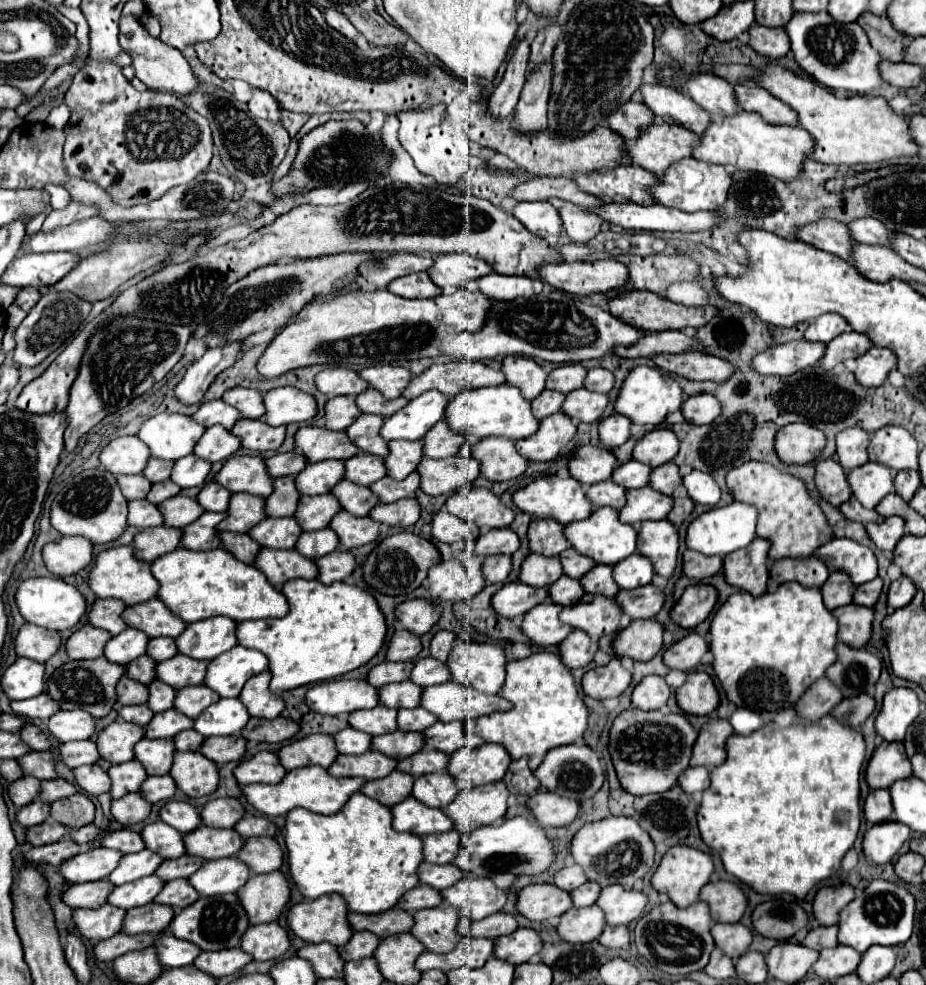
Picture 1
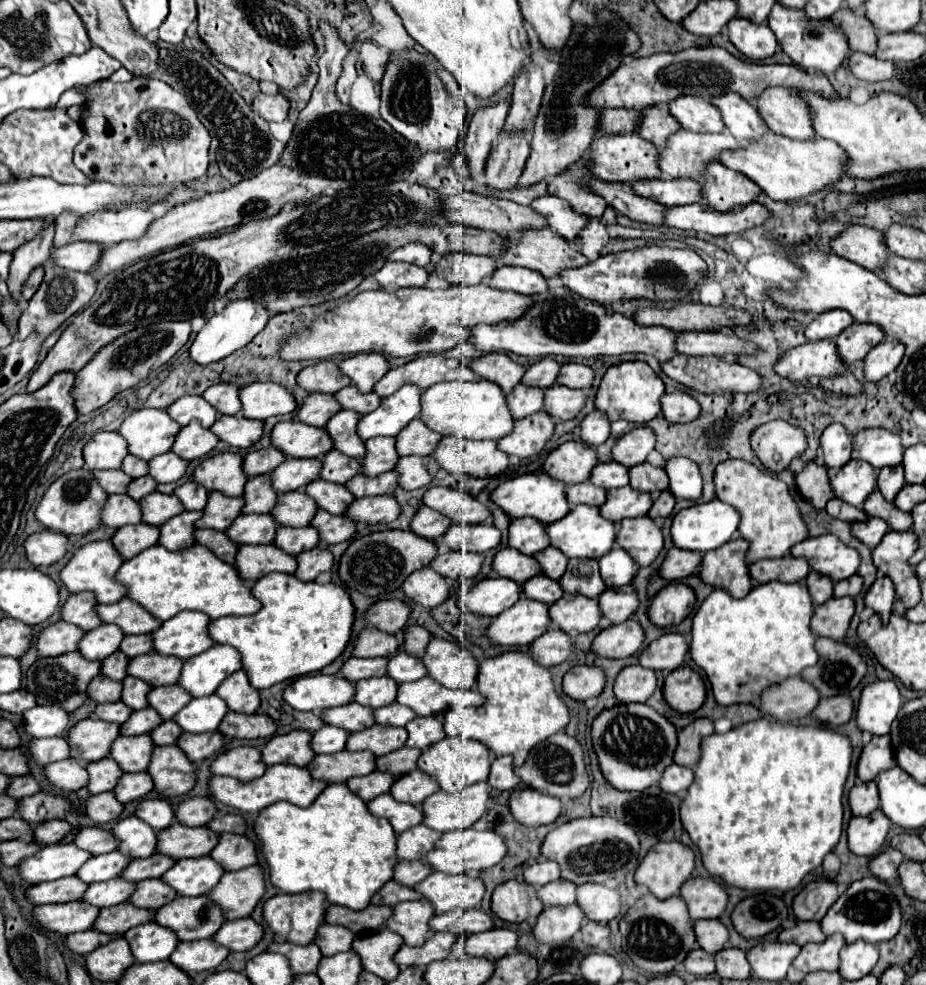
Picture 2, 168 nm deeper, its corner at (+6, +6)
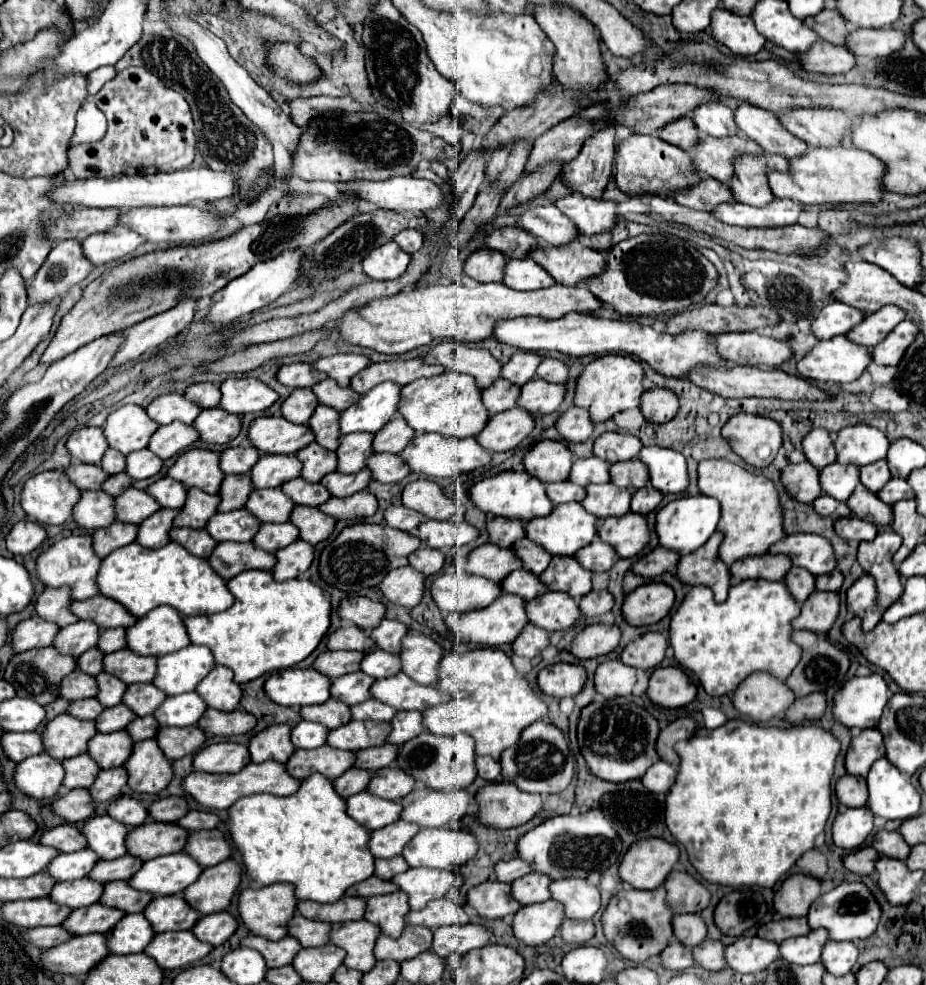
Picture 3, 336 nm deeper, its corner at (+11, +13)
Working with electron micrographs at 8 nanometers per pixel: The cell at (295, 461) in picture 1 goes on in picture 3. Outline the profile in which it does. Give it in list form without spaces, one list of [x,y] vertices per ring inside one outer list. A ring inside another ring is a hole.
[[[240,445],[240,447],[232,447],[222,451],[222,465],[220,469],[224,469],[226,475],[232,473],[248,473],[248,469],[254,467],[254,463],[260,459],[260,453],[254,449],[254,445]]]

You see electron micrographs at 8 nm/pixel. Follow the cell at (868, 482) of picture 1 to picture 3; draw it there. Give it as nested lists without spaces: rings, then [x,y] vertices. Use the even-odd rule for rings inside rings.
[[[836,461],[820,471],[820,483],[824,493],[836,497],[838,501],[848,501],[848,497],[860,483],[860,469],[856,465]]]

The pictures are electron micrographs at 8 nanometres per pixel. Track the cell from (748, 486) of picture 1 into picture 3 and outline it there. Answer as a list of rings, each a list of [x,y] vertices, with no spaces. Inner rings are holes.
[[[706,459],[698,465],[698,487],[704,495],[718,499],[722,505],[720,531],[724,533],[724,541],[720,545],[720,559],[726,565],[732,565],[740,557],[764,555],[770,545],[784,537],[780,495],[774,481],[764,475],[754,475],[726,459]]]

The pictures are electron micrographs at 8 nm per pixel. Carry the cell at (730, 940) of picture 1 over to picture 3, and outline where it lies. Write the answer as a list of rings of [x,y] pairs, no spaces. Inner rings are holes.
[[[698,913],[676,915],[672,923],[674,923],[674,937],[688,947],[700,945],[708,935],[708,927]]]

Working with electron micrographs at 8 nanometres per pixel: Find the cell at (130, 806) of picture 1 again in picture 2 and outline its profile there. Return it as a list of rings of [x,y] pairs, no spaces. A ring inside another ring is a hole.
[[[103,792],[89,796],[85,802],[85,814],[91,818],[95,824],[107,824],[115,822],[123,812],[123,804],[113,800],[113,792]]]

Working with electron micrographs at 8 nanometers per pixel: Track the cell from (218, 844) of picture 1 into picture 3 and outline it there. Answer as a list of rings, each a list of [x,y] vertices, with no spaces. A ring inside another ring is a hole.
[[[148,821],[128,835],[128,853],[134,857],[142,857],[144,861],[178,853],[184,849],[190,831],[182,829],[176,823],[158,823]]]

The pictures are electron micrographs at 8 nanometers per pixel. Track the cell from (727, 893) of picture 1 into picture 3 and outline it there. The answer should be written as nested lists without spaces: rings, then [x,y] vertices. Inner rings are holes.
[[[672,871],[664,887],[674,913],[700,913],[710,903],[710,891],[686,871]]]

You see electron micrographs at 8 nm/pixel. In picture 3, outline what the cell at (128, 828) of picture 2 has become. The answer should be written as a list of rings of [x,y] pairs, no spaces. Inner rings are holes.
[[[96,815],[88,819],[82,827],[82,833],[88,839],[88,847],[94,849],[100,859],[118,859],[128,853],[126,837],[130,829],[110,815]]]

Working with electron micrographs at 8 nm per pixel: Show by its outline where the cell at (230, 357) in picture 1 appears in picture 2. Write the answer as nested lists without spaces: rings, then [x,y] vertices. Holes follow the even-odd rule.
[[[241,298],[241,300],[231,300],[221,312],[217,312],[215,316],[211,316],[207,320],[207,324],[203,326],[203,330],[197,334],[193,346],[191,346],[191,358],[197,364],[211,364],[217,362],[229,354],[233,354],[235,350],[243,348],[245,344],[249,344],[253,340],[255,334],[259,334],[265,324],[269,320],[269,310],[265,308],[265,304],[261,304],[259,300],[253,298]]]

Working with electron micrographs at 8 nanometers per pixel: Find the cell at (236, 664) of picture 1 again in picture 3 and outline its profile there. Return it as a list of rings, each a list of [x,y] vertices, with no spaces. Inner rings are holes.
[[[188,645],[180,651],[158,657],[158,673],[154,685],[168,695],[194,691],[196,685],[214,669],[216,661],[208,647]]]

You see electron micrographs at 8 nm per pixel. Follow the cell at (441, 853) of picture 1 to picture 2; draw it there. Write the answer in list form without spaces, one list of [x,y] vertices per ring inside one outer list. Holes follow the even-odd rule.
[[[423,824],[413,826],[397,836],[397,858],[423,860],[439,838],[441,838],[441,832],[435,832]]]

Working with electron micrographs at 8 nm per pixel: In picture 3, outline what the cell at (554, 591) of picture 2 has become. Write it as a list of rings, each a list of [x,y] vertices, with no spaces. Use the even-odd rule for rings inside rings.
[[[518,569],[516,573],[510,573],[500,585],[504,591],[520,595],[526,601],[532,601],[548,591],[548,587],[544,583],[540,583],[538,575],[526,571],[526,569]]]

